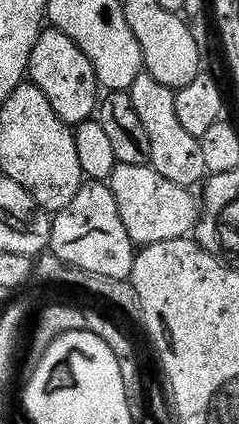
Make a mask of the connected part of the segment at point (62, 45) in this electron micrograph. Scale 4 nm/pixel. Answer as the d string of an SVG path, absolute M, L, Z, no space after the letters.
M54 28L44 29L33 48L28 70L32 83L43 92L57 112L60 119L67 125L76 126L88 121L98 109L101 87L96 80L96 70L92 62L69 36Z

